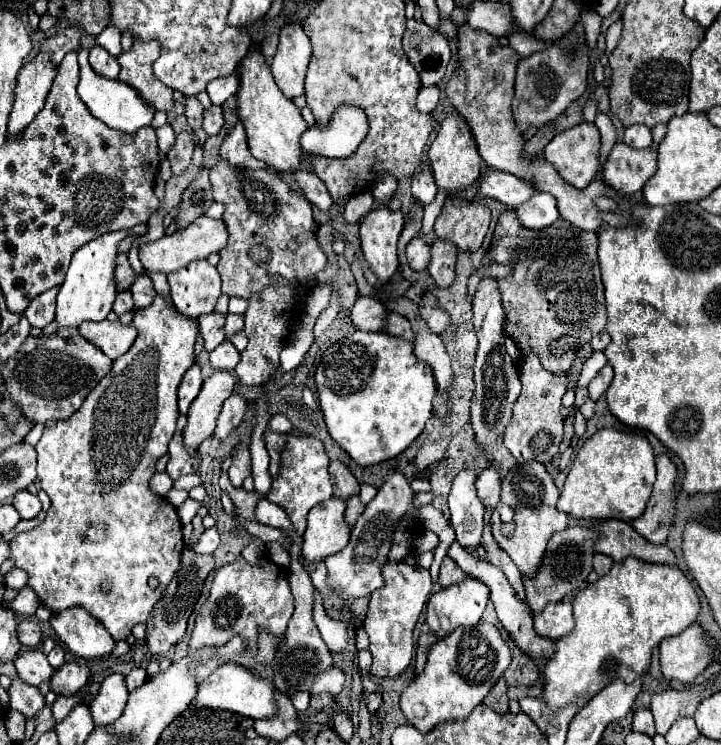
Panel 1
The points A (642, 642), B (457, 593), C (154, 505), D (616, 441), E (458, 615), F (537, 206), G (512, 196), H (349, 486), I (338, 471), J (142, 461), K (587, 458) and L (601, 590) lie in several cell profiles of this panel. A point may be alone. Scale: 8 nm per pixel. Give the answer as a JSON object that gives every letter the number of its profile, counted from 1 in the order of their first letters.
{"A":1,"B":2,"C":3,"D":4,"E":2,"F":5,"G":6,"H":7,"I":7,"J":3,"K":4,"L":1}

